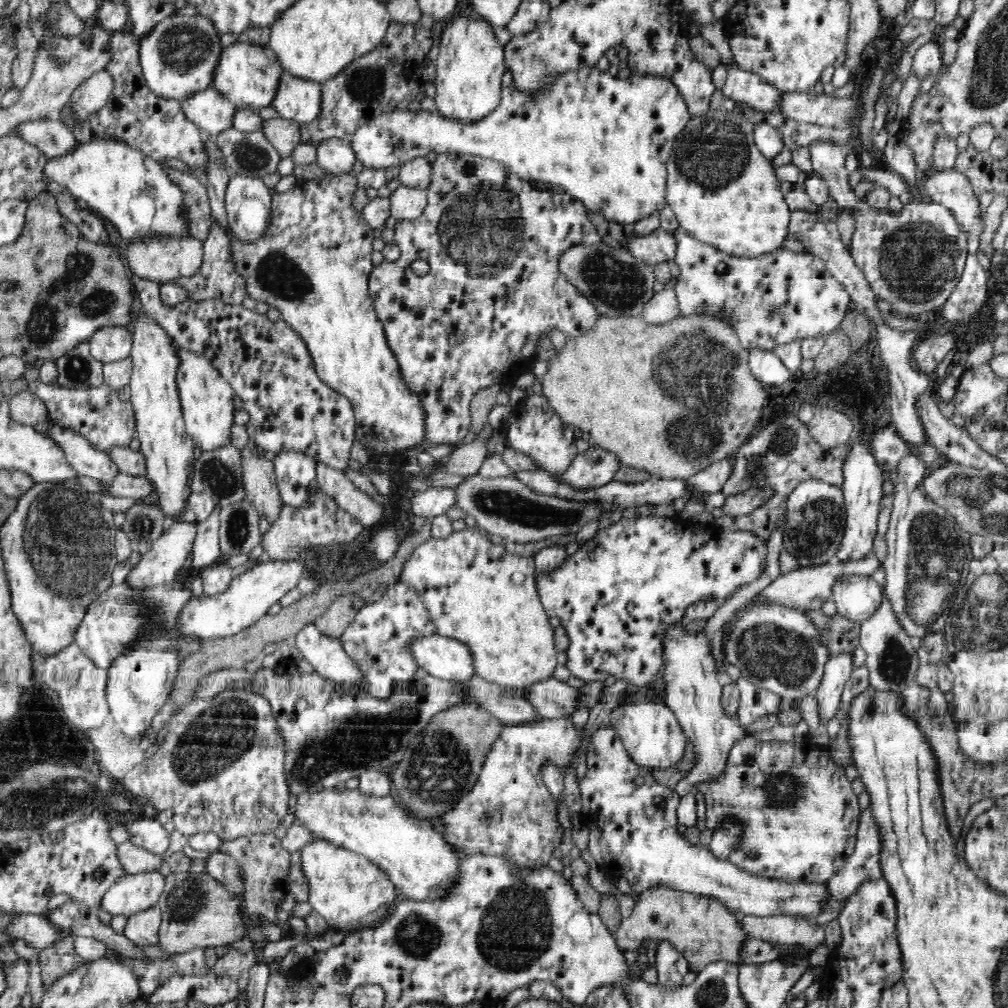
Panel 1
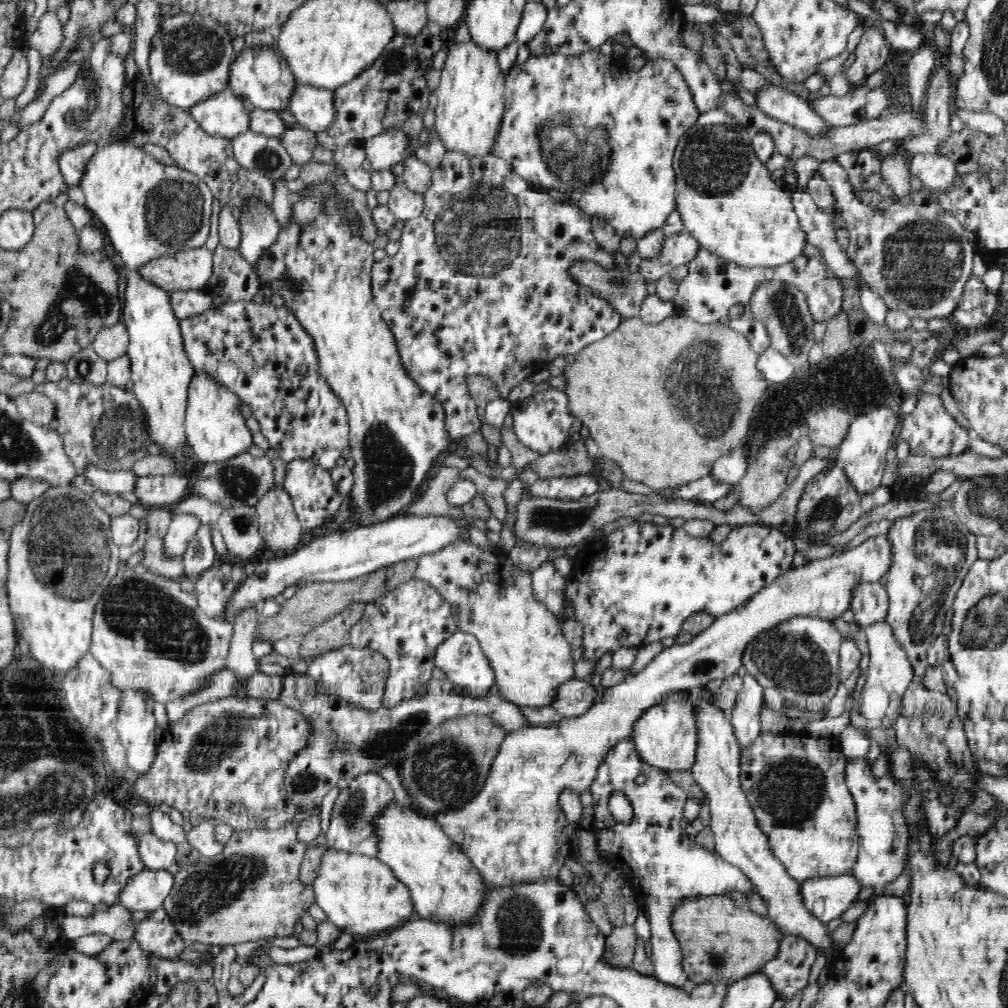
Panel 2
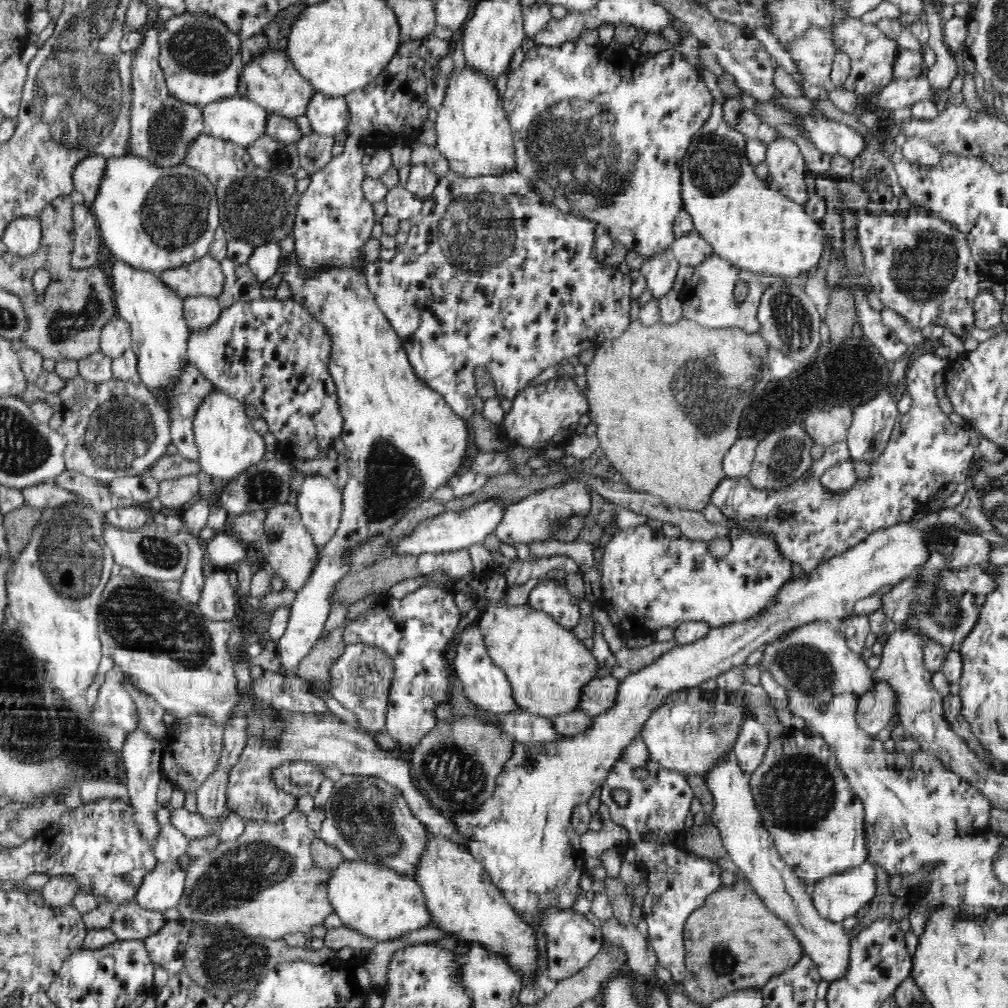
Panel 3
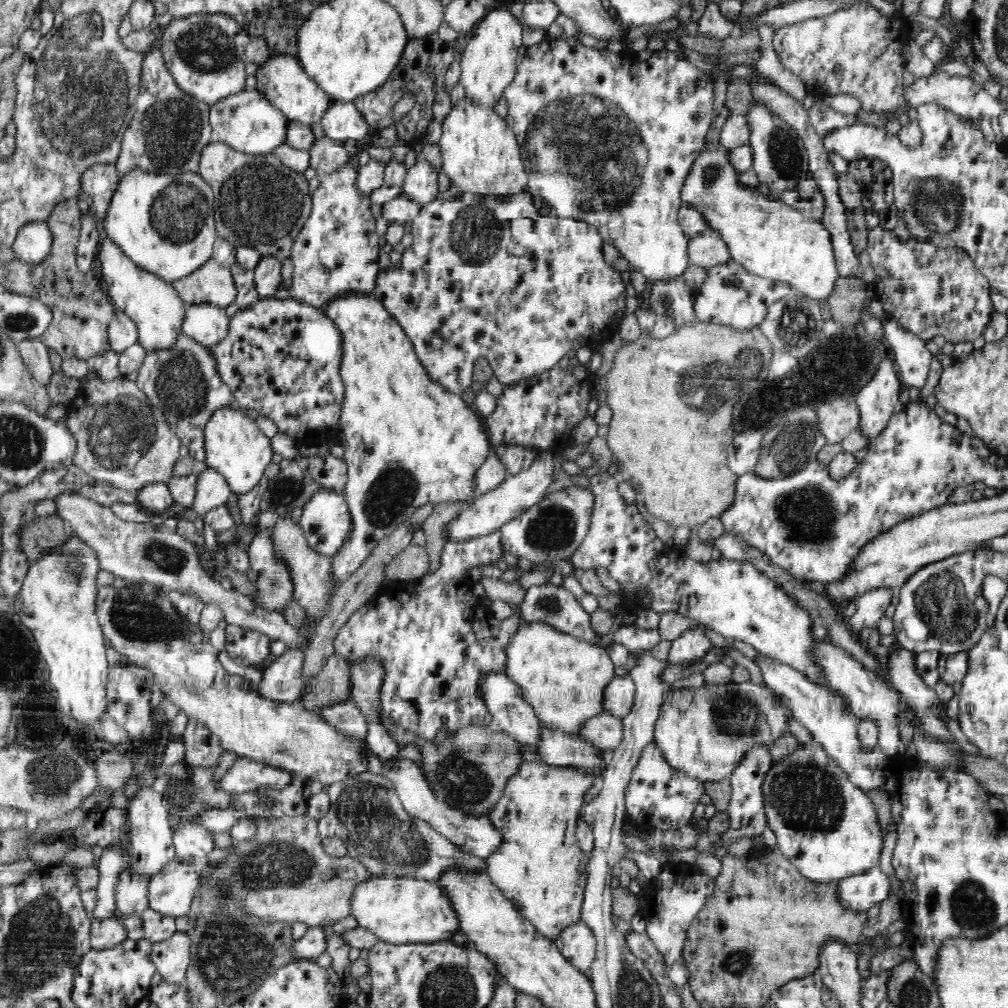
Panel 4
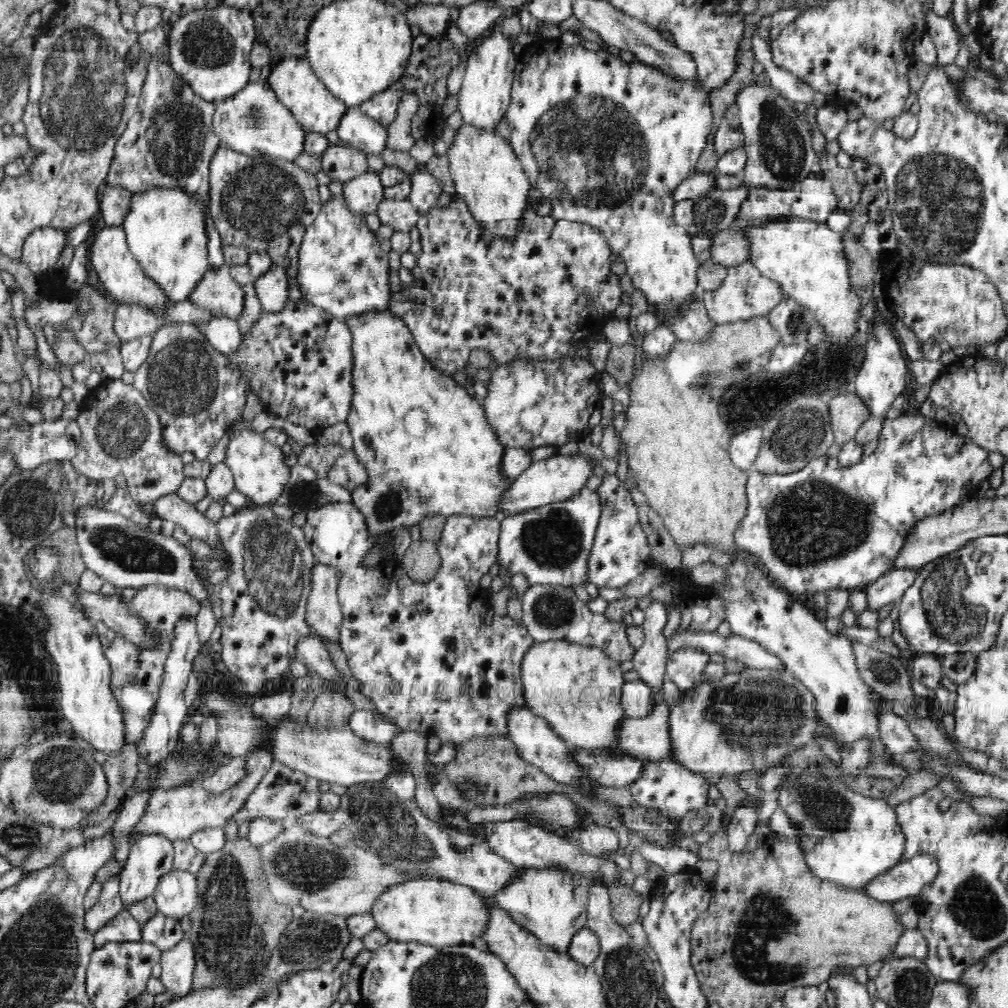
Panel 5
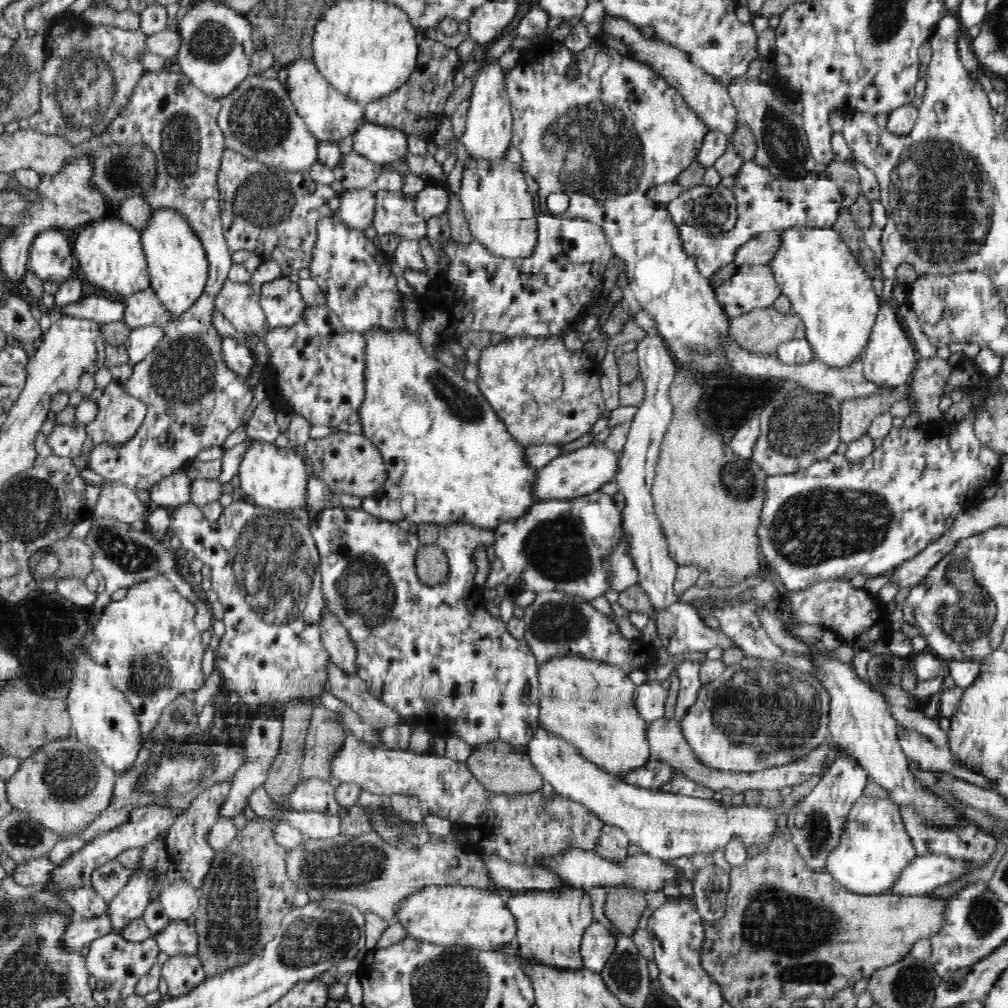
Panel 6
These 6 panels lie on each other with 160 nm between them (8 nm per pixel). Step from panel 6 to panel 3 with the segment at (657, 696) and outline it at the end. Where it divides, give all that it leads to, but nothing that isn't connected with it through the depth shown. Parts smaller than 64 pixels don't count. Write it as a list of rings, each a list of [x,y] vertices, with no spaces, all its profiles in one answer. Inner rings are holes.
[[[609,675],[604,678],[594,678],[586,688],[582,696],[582,706],[578,710],[584,710],[593,717],[606,714],[608,710],[616,706],[618,698],[618,688],[621,680]]]

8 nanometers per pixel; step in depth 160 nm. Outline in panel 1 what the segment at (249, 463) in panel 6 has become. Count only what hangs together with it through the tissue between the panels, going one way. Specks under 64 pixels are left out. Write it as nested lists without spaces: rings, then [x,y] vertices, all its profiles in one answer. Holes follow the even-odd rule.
[[[179,350],[180,368],[178,370],[178,392],[182,405],[183,419],[185,420],[188,436],[192,439],[197,453],[217,452],[224,446],[230,446],[232,442],[232,426],[235,424],[236,410],[234,409],[234,391],[227,380],[222,379],[221,374],[209,363],[209,360],[201,358],[193,352]]]

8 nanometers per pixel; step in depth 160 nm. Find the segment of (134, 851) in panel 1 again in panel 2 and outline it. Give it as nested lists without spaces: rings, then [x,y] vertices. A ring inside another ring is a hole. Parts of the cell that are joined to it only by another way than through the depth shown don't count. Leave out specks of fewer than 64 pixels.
[[[154,832],[140,833],[138,847],[148,870],[168,870],[176,862],[177,844],[170,839],[160,839]]]

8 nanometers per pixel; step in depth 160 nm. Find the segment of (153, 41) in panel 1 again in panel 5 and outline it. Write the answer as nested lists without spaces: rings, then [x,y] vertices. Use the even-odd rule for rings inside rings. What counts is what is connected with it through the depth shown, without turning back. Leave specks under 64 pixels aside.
[[[222,5],[188,12],[171,26],[167,42],[170,66],[205,101],[223,101],[248,84],[253,68],[249,56],[256,44],[255,21],[250,11]]]

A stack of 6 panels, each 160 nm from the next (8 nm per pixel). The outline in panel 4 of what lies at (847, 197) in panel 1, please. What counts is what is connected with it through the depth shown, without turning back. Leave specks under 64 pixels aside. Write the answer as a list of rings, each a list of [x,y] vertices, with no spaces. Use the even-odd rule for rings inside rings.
[[[881,226],[868,232],[867,252],[875,272],[873,297],[883,304],[889,320],[900,323],[925,341],[944,336],[947,342],[958,344],[974,342],[982,336],[996,310],[990,298],[988,279],[974,266],[966,252],[957,248],[936,248],[927,242],[915,242],[911,236],[907,242],[901,242],[894,232],[886,232]]]

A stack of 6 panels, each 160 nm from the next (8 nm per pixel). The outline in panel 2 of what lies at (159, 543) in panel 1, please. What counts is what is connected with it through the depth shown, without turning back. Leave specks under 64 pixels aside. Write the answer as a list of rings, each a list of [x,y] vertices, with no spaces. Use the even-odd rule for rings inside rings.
[[[175,514],[168,533],[164,536],[166,553],[168,555],[182,555],[202,524],[201,519],[194,514]]]

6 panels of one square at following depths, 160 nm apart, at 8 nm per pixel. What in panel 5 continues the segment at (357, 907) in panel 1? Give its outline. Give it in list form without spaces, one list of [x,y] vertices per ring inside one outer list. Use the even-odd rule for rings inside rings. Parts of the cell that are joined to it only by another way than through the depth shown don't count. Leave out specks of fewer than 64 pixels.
[[[424,878],[392,886],[376,900],[372,916],[376,928],[386,932],[391,941],[415,941],[435,948],[472,945],[478,938],[485,938],[492,922],[489,901],[468,885]]]

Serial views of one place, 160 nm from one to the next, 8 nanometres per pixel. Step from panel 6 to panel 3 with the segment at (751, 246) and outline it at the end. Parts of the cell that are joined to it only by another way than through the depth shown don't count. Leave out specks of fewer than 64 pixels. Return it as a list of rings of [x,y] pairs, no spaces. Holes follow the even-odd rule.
[[[696,229],[674,240],[671,251],[680,265],[698,267],[715,255],[712,245]]]

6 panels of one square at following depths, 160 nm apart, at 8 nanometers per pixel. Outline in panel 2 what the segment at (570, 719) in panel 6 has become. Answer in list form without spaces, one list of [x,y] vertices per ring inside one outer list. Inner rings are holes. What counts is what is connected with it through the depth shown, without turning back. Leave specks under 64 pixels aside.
[[[465,540],[444,550],[419,556],[416,560],[414,576],[430,583],[456,610],[453,616],[458,629],[476,635],[482,651],[494,667],[498,692],[506,700],[521,707],[540,708],[554,704],[558,700],[560,686],[575,678],[573,648],[562,632],[562,622],[536,601],[530,572],[517,572],[508,555],[482,550],[476,543]]]

